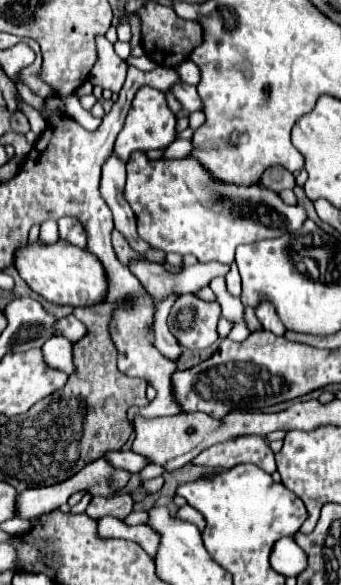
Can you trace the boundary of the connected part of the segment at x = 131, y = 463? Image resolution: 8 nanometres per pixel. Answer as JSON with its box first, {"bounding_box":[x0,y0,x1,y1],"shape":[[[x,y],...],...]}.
{"bounding_box":[104,450,150,472],"shape":[[[128,450],[128,452],[108,452],[106,456],[104,456],[114,468],[126,468],[126,470],[130,470],[130,472],[142,472],[142,468],[144,466],[148,466],[150,464],[150,460],[146,460],[144,456],[138,456],[136,452],[132,452],[132,450]]]}

